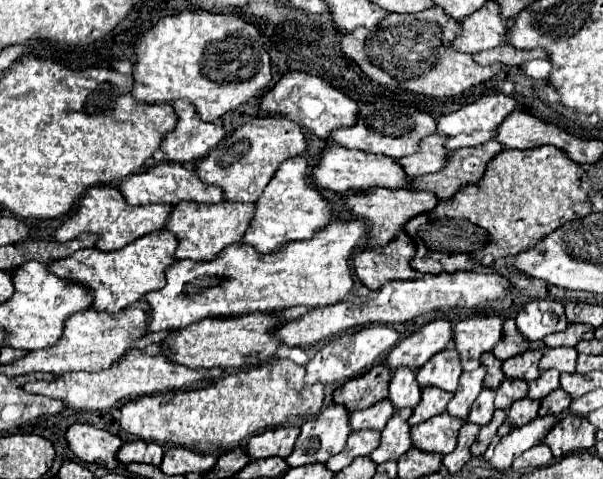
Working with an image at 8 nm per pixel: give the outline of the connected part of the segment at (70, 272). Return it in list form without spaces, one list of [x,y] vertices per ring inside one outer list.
[[[162,229],[156,233],[148,233],[142,239],[136,239],[134,243],[116,251],[108,251],[108,253],[98,251],[98,249],[80,249],[70,257],[48,263],[48,269],[60,279],[88,287],[94,297],[92,307],[96,307],[96,311],[108,311],[108,313],[122,311],[122,307],[136,303],[146,293],[164,287],[166,283],[164,269],[170,267],[174,261],[176,243],[178,241],[174,239],[174,235]]]

